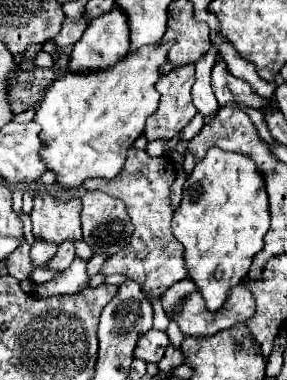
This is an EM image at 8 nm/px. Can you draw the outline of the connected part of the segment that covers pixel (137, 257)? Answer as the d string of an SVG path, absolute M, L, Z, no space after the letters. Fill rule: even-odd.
M130 146L126 164L122 172L114 180L106 178L88 178L84 180L86 190L102 190L110 196L118 196L132 218L134 234L130 240L132 252L118 252L106 260L106 266L102 266L102 274L124 274L144 286L144 290L162 294L166 292L174 282L184 280L188 276L186 262L184 262L184 248L172 234L172 216L174 208L170 204L170 188L174 182L174 162L168 156L150 156L148 150L140 150L136 146Z

